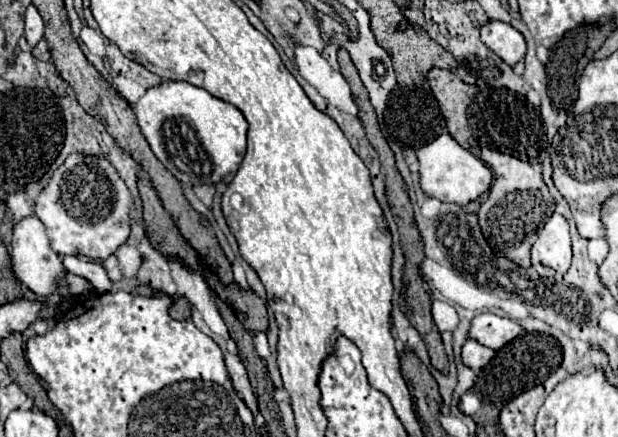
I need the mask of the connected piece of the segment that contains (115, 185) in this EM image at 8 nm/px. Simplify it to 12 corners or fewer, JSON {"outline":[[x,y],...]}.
{"outline":[[69,156],[35,202],[51,250],[105,260],[131,194],[103,158]]}

